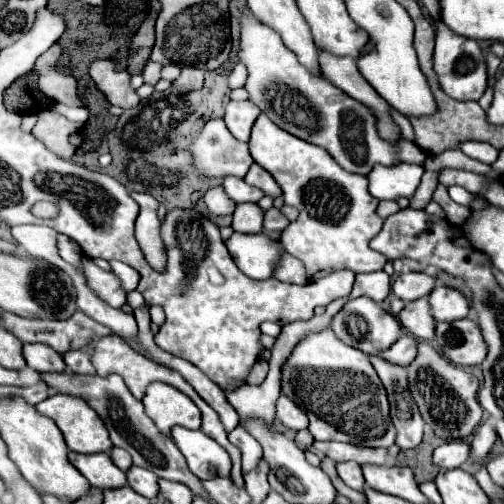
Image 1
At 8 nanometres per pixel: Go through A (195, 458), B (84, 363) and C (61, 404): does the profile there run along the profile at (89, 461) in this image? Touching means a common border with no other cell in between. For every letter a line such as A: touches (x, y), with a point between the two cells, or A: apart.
A: apart
B: apart
C: touches (87, 453)

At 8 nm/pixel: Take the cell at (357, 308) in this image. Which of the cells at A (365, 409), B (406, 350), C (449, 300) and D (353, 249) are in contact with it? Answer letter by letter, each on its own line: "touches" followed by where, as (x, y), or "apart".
A: touches (347, 343)
B: touches (391, 345)
C: apart
D: apart

